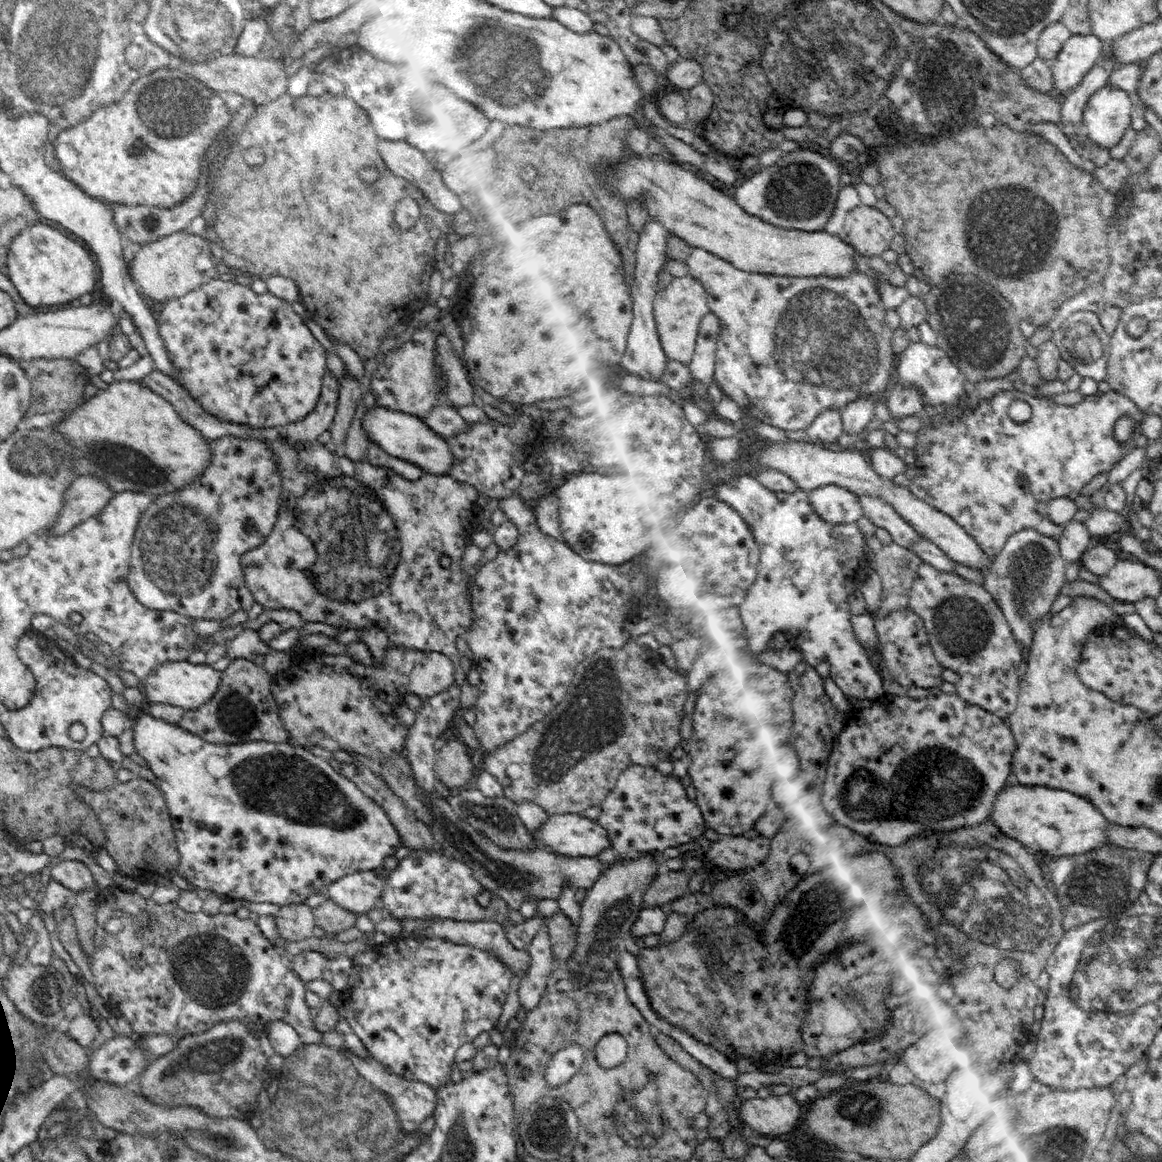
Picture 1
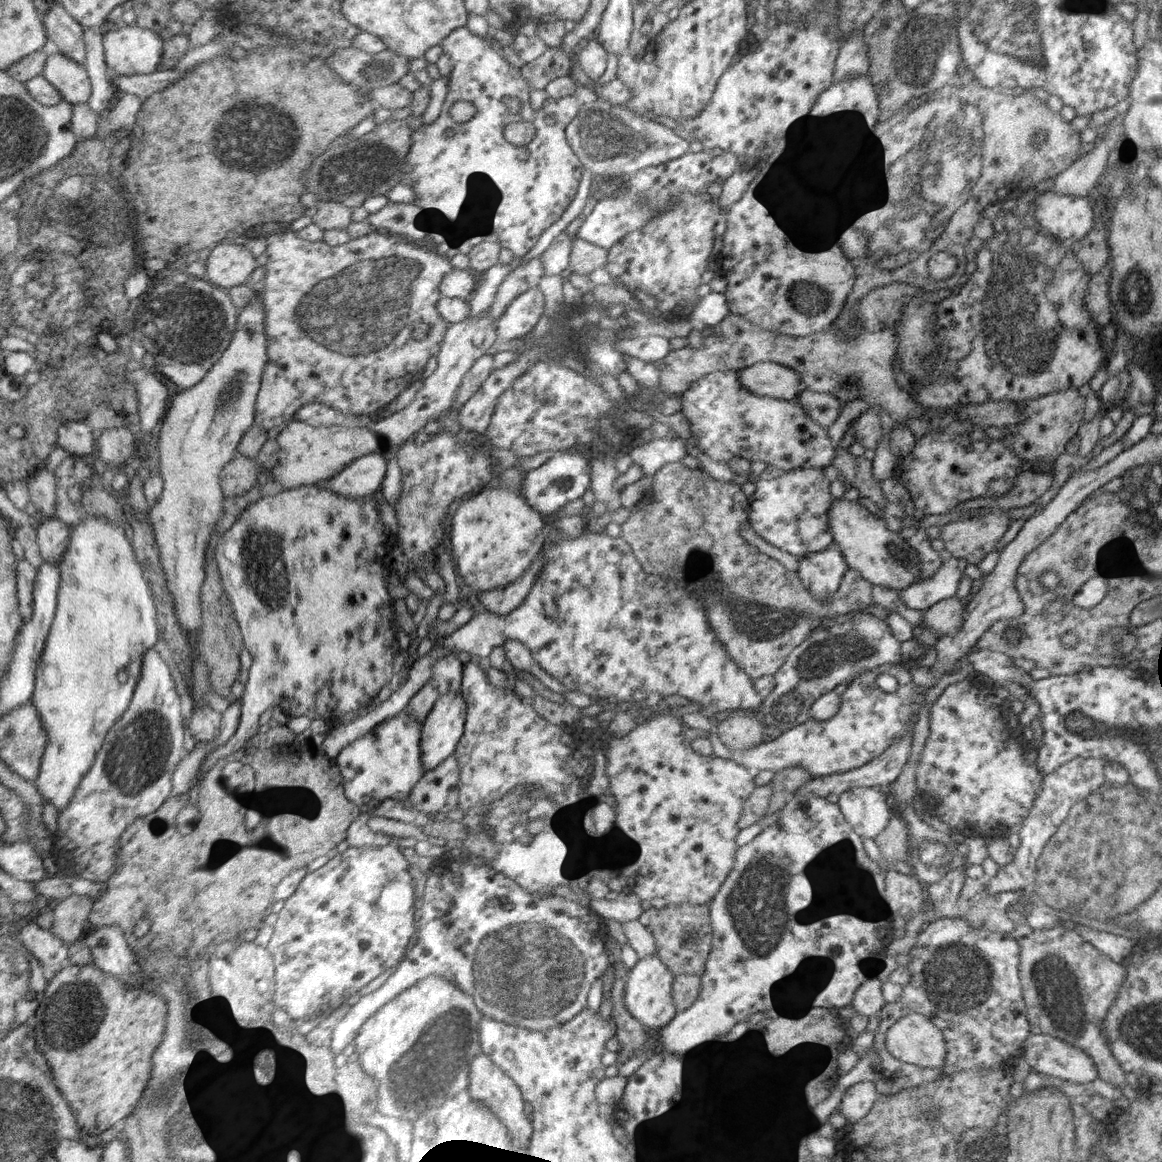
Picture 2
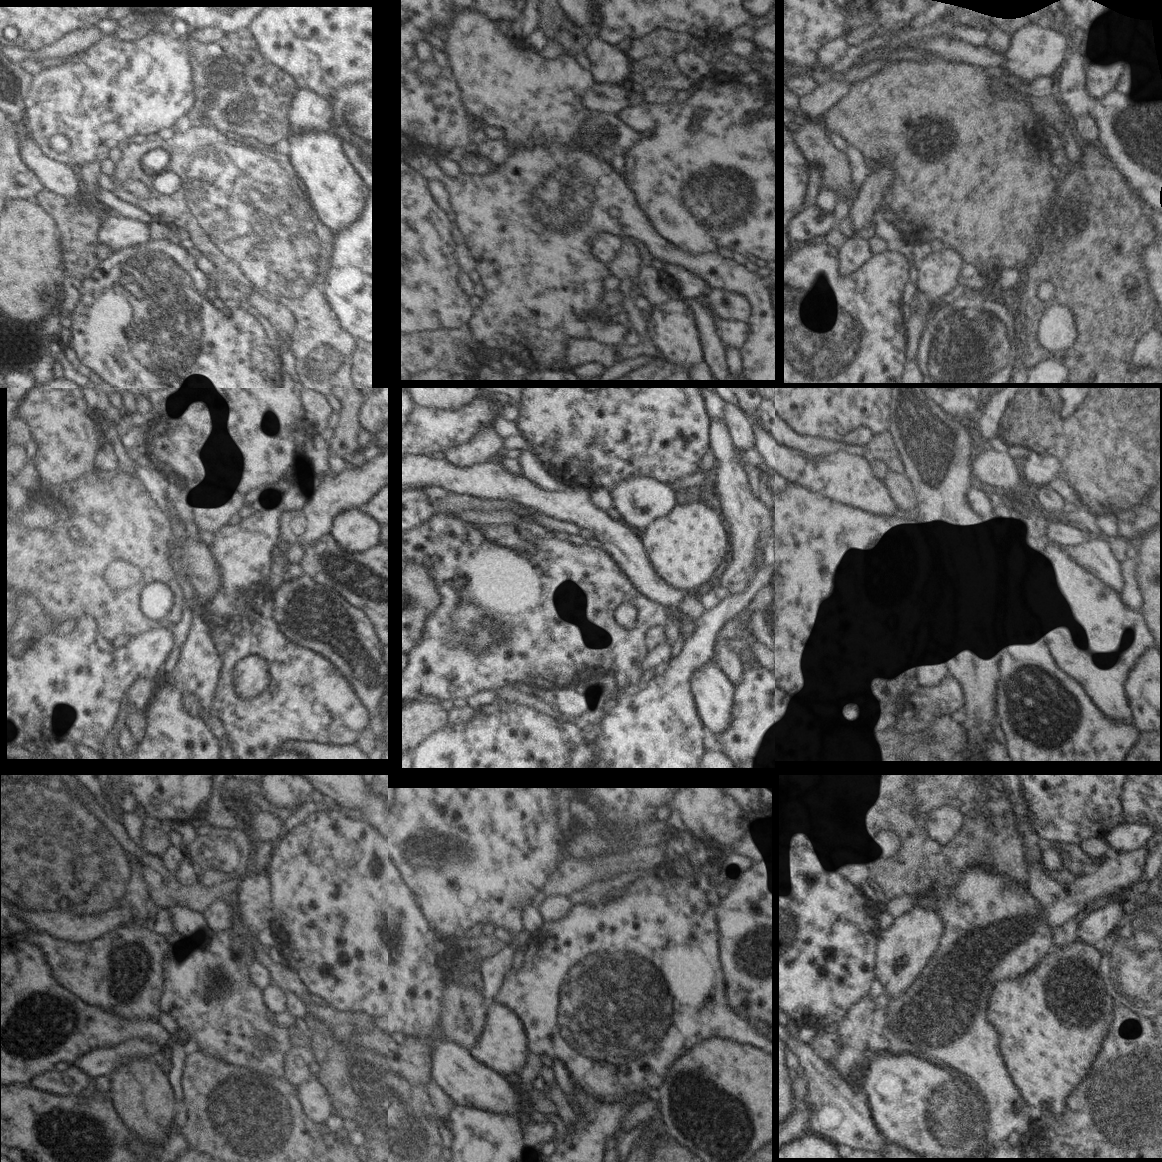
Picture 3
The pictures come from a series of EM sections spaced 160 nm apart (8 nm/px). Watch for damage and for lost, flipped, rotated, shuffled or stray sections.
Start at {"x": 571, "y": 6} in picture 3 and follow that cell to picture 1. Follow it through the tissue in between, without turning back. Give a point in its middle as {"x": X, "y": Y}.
{"x": 1129, "y": 582}

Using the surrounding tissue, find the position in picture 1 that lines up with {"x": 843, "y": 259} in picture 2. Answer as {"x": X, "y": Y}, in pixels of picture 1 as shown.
{"x": 901, "y": 821}

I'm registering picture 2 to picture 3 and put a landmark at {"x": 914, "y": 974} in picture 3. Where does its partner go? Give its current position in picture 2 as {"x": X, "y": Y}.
{"x": 229, "y": 987}

